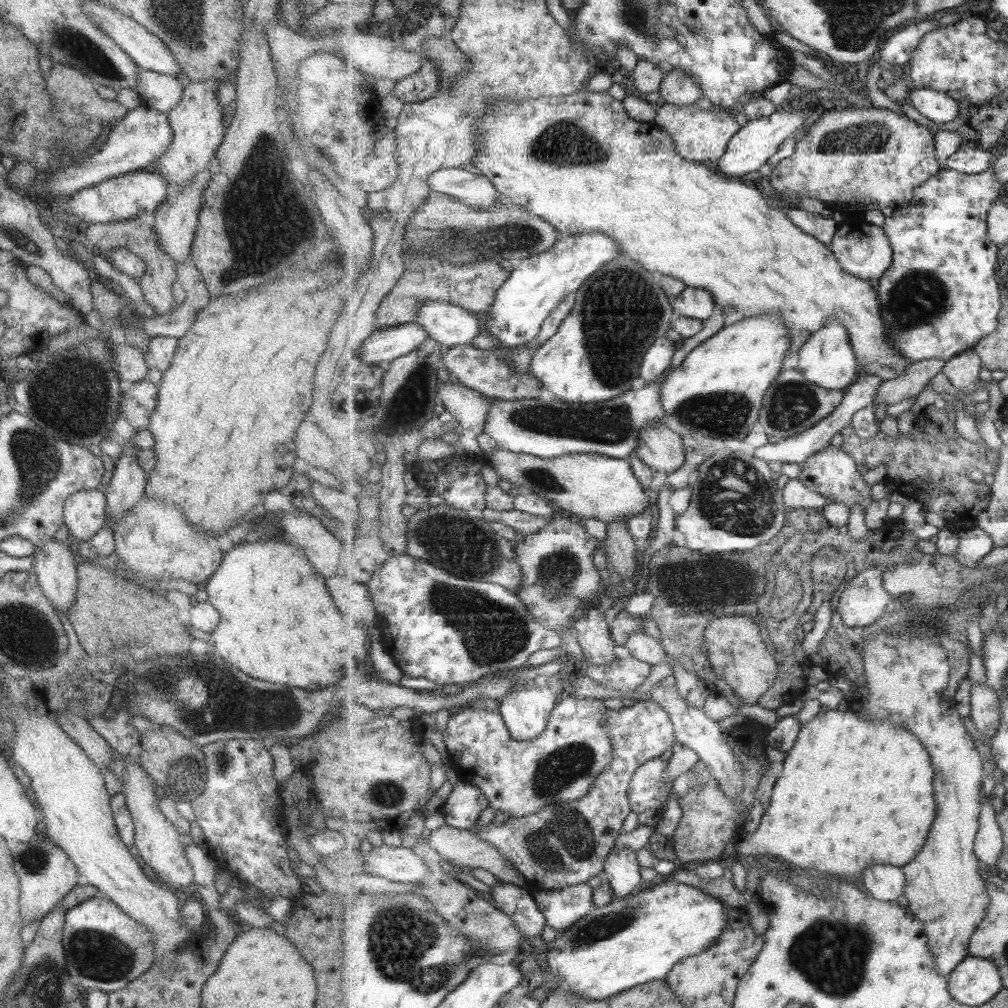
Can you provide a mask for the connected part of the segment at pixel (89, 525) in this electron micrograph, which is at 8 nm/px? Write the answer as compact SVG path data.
M83 489L70 494L63 505L64 525L71 539L87 541L105 522L102 489Z

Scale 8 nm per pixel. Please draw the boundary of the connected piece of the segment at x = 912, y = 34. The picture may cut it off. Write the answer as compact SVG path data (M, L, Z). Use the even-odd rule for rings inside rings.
M929 20L929 22L921 21L909 24L903 30L886 39L878 56L897 68L907 64L913 58L913 53L921 44L923 37L943 23L937 22L937 20Z

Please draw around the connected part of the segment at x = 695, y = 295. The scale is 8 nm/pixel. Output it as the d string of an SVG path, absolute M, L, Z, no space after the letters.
M688 286L673 303L675 312L680 316L701 321L710 320L715 314L716 306L715 297L709 289L695 286Z

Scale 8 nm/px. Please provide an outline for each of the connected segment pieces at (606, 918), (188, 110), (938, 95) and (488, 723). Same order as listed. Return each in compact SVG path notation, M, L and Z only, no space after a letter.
M662 882L658 885L647 885L643 890L637 891L627 897L613 898L609 903L603 905L602 907L597 907L591 911L587 916L584 916L575 922L574 926L567 928L565 932L557 932L555 940L551 943L547 943L548 954L545 958L546 967L544 970L553 973L553 977L558 977L561 979L560 988L567 991L573 991L577 995L585 996L585 999L593 1000L603 1000L612 997L613 995L618 995L620 992L628 991L630 988L651 982L656 980L665 980L668 974L672 971L672 968L680 963L683 959L689 959L693 956L701 955L703 952L709 951L717 942L719 936L725 932L727 928L727 922L729 922L729 915L725 913L726 904L715 896L705 894L703 890L698 888L693 888L689 884L681 884L681 882Z
M209 77L205 81L190 82L184 81L181 100L177 102L169 112L165 113L169 127L171 127L171 140L167 148L155 158L154 171L157 171L163 181L167 181L169 193L183 191L183 185L193 179L193 175L207 171L213 158L215 150L223 141L223 107L217 103L217 86L224 79Z
M932 88L913 89L911 103L935 124L953 122L961 112L961 106L955 97Z
M566 693L552 712L547 730L537 739L529 741L513 739L499 709L475 709L470 705L457 709L443 734L447 753L453 761L453 770L456 770L460 780L474 783L483 790L495 814L503 811L509 819L536 814L541 808L559 802L583 800L597 777L613 761L613 740L609 738L609 730L601 724L601 719L609 708L602 701L601 698L581 698Z

